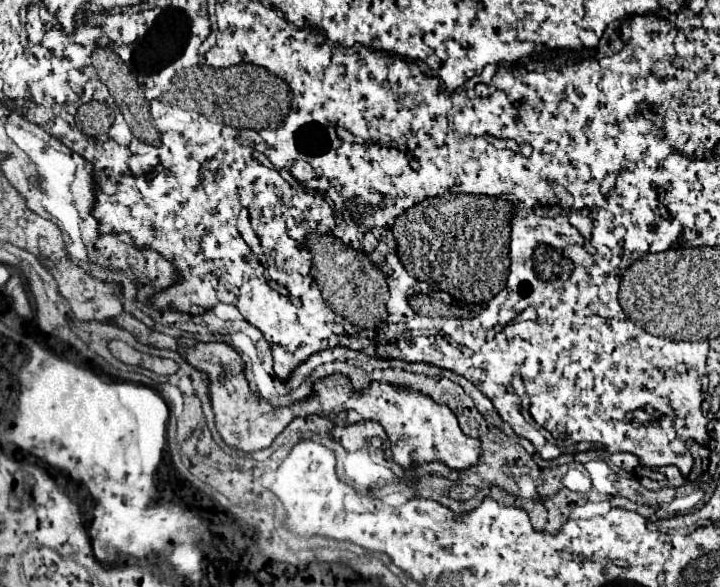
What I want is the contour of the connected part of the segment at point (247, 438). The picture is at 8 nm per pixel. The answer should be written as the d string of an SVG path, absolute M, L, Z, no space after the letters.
M178 339L178 349L182 357L196 369L210 375L210 397L216 415L216 429L222 439L238 447L246 453L266 449L276 439L278 433L294 419L310 415L310 403L294 403L290 407L272 407L270 403L260 401L248 389L248 381L244 377L244 361L242 357L226 343L202 343L194 339Z

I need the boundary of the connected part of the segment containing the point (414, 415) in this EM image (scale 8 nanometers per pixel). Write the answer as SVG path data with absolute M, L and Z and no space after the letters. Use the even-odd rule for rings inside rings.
M370 381L366 389L358 391L358 395L368 395L370 411L380 411L380 425L386 429L394 445L412 446L413 463L422 464L433 459L440 459L450 469L466 469L478 461L480 441L466 437L460 431L456 415L446 405L438 405L430 397L414 389L406 389L402 385L380 383L380 381Z

